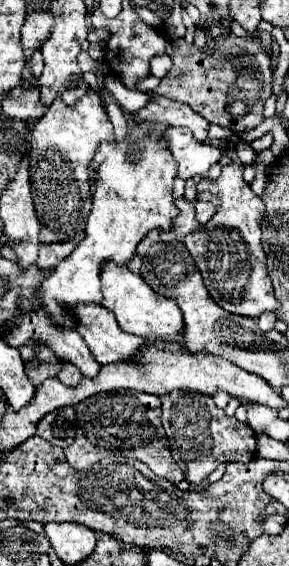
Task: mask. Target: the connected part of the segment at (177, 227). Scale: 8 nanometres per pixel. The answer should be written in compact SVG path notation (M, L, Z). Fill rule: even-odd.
M179 197L177 205L179 205L181 213L173 219L173 223L171 223L171 227L167 231L161 231L163 241L167 241L167 239L183 239L189 231L199 227L199 223L195 219L195 205L193 205L193 201L187 201L185 197Z

